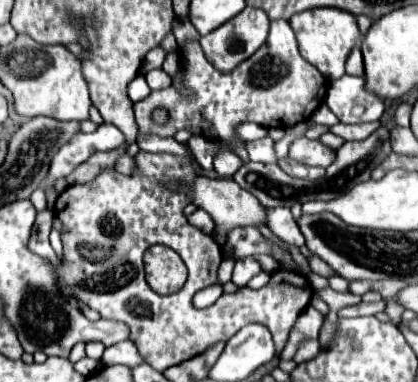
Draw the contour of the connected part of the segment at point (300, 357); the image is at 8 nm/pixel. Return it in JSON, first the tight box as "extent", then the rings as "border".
{"extent":[295,339,321,363],"border":[[[317,339],[315,341],[305,341],[301,343],[301,347],[297,349],[297,355],[295,355],[295,363],[305,363],[305,361],[311,361],[317,357],[317,353],[321,351]]]}

